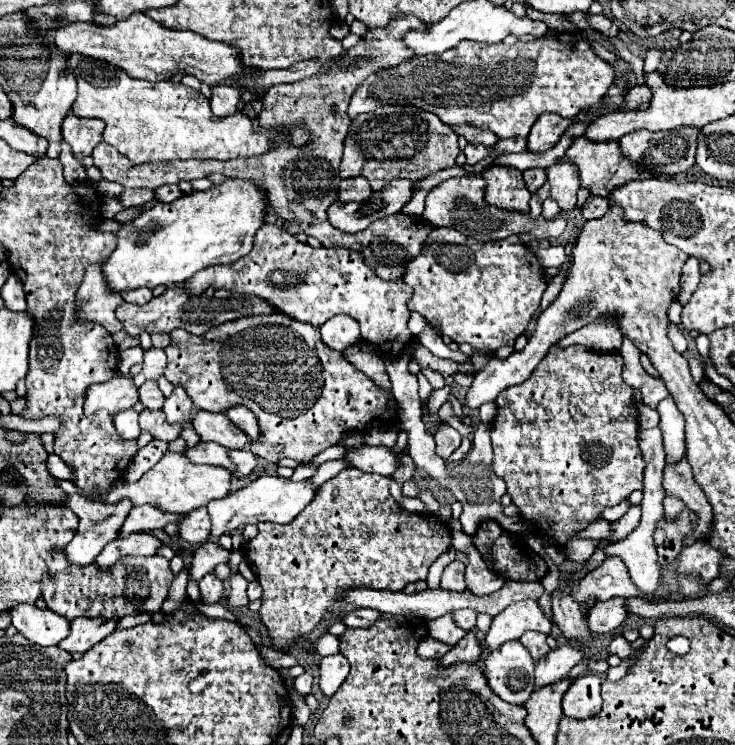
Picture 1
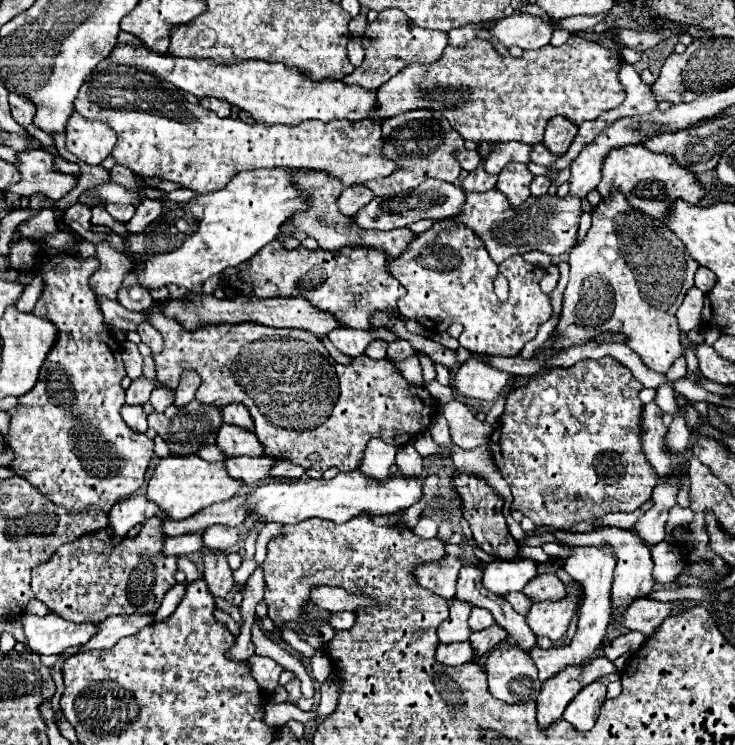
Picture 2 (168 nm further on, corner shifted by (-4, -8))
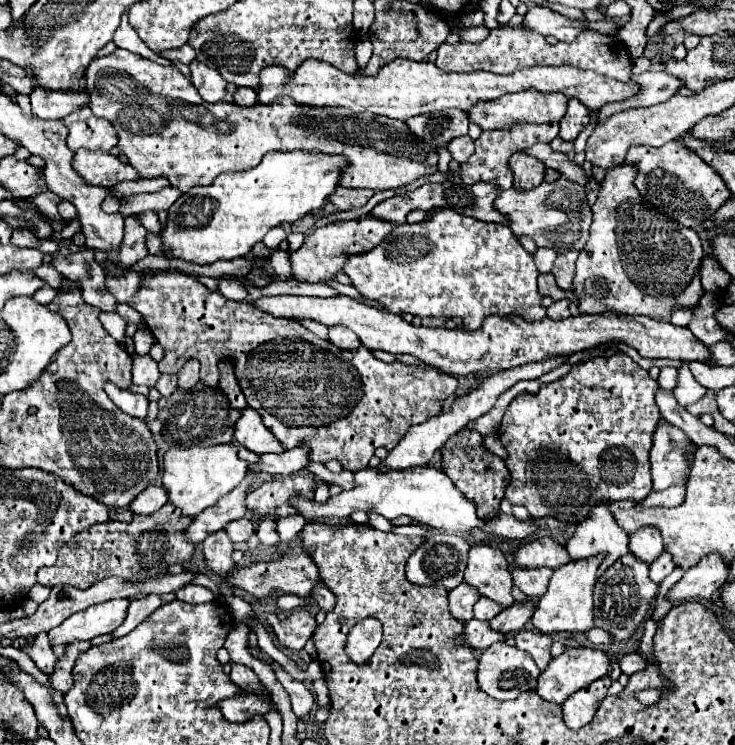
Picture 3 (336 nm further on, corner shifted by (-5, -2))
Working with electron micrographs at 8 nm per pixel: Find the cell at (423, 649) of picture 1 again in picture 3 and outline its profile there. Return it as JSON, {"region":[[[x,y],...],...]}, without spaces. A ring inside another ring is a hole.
{"region":[[[471,620],[465,624],[465,630],[463,630],[463,640],[475,648],[475,650],[485,650],[489,648],[491,644],[495,642],[503,642],[505,640],[505,634],[501,632],[495,632],[491,630],[489,622],[481,622],[481,620]]]}

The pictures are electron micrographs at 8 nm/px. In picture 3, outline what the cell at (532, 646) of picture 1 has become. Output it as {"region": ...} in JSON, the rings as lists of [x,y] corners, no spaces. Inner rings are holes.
{"region":[[[473,544],[469,550],[469,564],[465,570],[465,582],[475,586],[481,596],[491,598],[505,608],[511,606],[511,572],[505,554],[491,544]]]}

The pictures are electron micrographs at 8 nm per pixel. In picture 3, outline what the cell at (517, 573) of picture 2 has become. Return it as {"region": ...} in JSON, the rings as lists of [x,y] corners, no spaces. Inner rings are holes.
{"region":[[[543,536],[533,542],[527,542],[515,552],[515,564],[521,568],[547,566],[547,568],[555,570],[569,562],[571,562],[571,558],[569,558],[569,552],[565,550],[565,546],[559,544],[557,540],[553,540],[551,536]]]}

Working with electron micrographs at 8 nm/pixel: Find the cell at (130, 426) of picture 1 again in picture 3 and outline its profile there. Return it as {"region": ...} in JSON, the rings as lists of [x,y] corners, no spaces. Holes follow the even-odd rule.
{"region":[[[107,382],[105,384],[105,392],[107,396],[115,402],[117,408],[121,408],[125,414],[129,416],[135,416],[135,418],[145,418],[147,416],[147,406],[149,406],[149,400],[141,394],[133,394],[129,390],[121,390],[117,388],[115,384]]]}

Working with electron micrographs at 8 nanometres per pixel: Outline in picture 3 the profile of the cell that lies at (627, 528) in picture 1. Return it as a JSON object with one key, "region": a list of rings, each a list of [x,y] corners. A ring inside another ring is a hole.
{"region":[[[631,554],[621,556],[615,564],[611,564],[605,574],[595,584],[595,626],[607,630],[615,640],[627,642],[633,638],[641,622],[649,616],[651,602],[657,594],[657,584],[649,580],[649,566],[631,558]]]}

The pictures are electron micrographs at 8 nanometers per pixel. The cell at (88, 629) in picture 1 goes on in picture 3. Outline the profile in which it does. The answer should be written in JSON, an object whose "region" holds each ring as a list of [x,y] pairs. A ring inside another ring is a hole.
{"region":[[[155,594],[155,596],[143,596],[143,598],[137,598],[137,600],[131,600],[131,606],[127,610],[127,618],[125,622],[113,632],[113,638],[119,638],[119,636],[125,636],[129,634],[137,624],[141,624],[149,614],[153,614],[159,606],[167,604],[169,602],[169,596],[161,596],[161,594]]]}

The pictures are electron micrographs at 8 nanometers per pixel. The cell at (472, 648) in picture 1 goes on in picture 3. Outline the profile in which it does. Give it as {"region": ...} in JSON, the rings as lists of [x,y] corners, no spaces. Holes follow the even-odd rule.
{"region":[[[527,600],[527,602],[513,602],[509,608],[505,608],[499,616],[495,616],[489,624],[493,630],[501,632],[501,634],[509,634],[515,630],[521,630],[529,620],[531,614],[535,610],[535,600]]]}

